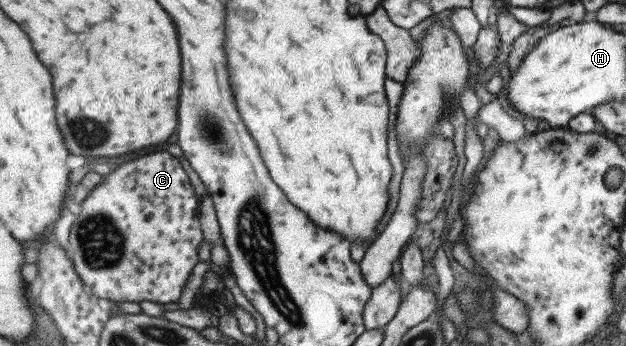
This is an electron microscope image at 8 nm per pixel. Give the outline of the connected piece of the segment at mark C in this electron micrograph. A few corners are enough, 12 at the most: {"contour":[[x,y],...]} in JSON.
{"contour":[[178,159],[80,202],[73,270],[103,303],[177,301],[204,240]]}

